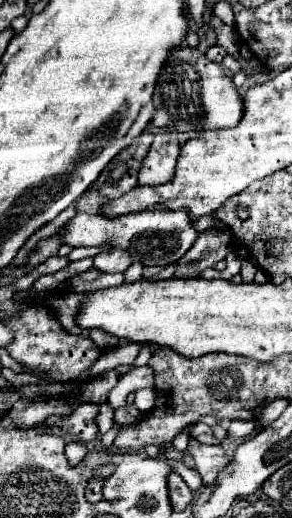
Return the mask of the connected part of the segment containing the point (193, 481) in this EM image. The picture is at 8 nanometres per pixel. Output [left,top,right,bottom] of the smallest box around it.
[172,463,202,491]

